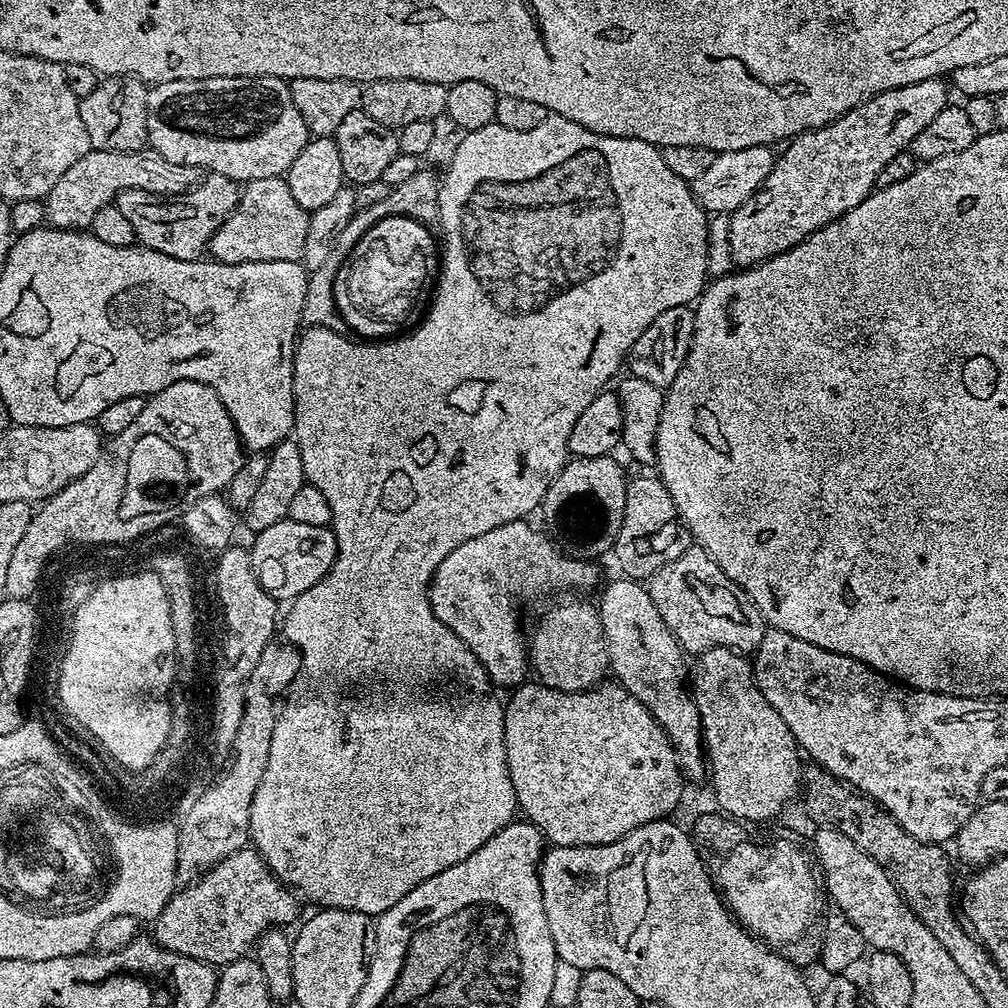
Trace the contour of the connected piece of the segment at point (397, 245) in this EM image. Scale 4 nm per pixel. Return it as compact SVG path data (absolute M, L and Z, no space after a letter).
M387 216L362 236L335 275L334 296L340 316L349 329L366 340L382 340L403 331L418 311L425 309L440 268L440 250L431 229L405 216Z

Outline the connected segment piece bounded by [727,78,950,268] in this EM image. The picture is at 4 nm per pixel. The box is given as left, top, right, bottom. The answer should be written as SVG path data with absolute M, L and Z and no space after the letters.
M940 78L914 82L910 86L898 86L862 102L834 122L801 132L799 136L787 141L785 148L788 149L777 155L776 168L770 178L766 178L762 187L727 217L728 252L736 263L733 265L750 268L774 258L798 246L807 236L822 230L822 226L854 210L854 206L861 204L876 188L876 179L882 166L886 166L886 162L890 162L894 154L911 149L915 136L938 115L938 110L948 107L948 92L950 93L949 85Z

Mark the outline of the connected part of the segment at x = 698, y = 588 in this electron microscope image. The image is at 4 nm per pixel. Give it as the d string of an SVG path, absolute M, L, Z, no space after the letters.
M693 546L678 554L674 562L666 562L666 566L651 576L646 587L654 606L658 606L658 614L662 614L662 622L666 622L685 653L699 654L708 648L733 648L741 654L752 654L762 642L762 634L766 631L763 614L758 606L754 606L750 597L745 596L744 591L724 573L722 566L714 562L705 548Z

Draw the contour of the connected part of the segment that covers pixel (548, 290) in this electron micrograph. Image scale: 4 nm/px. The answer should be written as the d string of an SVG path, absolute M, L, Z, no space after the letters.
M549 114L546 122L534 126L534 130L506 130L506 126L493 122L478 130L468 132L458 150L455 151L452 161L443 169L438 202L440 203L438 228L439 231L444 231L442 271L439 273L438 283L435 285L434 295L431 297L430 307L426 312L428 317L421 322L420 328L414 329L409 336L400 334L395 338L385 339L383 342L361 342L356 338L347 340L349 338L347 335L331 332L328 328L308 326L299 333L296 342L296 354L292 358L292 393L296 399L294 436L302 450L305 481L318 486L318 490L322 490L322 494L326 494L326 502L330 502L332 511L330 527L332 533L336 535L336 561L321 580L314 586L310 586L310 590L298 594L290 601L287 605L288 613L285 616L283 613L282 616L283 639L300 649L300 672L297 674L295 682L290 685L286 699L279 705L274 726L274 738L270 738L270 758L266 758L266 774L262 774L262 782L258 782L258 790L254 790L254 802L250 806L250 826L248 827L251 847L259 852L271 872L278 879L283 880L289 888L299 893L305 901L307 901L306 899L313 900L314 903L320 904L316 906L321 909L341 908L351 912L361 912L373 918L378 918L386 910L390 910L390 906L394 906L394 902L402 902L402 898L406 898L406 894L410 894L410 890L414 890L414 886L426 882L426 878L434 878L434 874L442 874L442 870L470 858L470 854L474 854L474 850L478 850L478 846L482 846L490 838L494 838L494 834L498 834L498 830L502 830L507 824L513 823L515 816L512 815L517 815L518 812L514 786L510 782L510 770L506 762L504 704L492 693L494 685L488 679L488 671L481 666L478 658L464 645L462 638L458 638L458 634L454 634L445 624L438 622L438 618L432 612L428 601L428 586L432 582L433 574L438 570L442 558L446 558L446 554L450 554L455 548L462 546L462 542L466 542L470 538L478 538L478 534L486 534L506 522L531 517L531 512L535 508L537 511L543 505L546 490L550 490L554 478L570 459L568 450L570 434L574 430L574 422L578 422L578 417L582 415L582 410L586 410L586 406L590 406L590 402L594 402L594 398L598 398L600 393L611 385L608 383L611 382L612 375L619 368L625 367L628 352L634 346L634 342L638 342L638 338L642 338L642 330L646 330L646 326L650 326L650 322L654 322L654 318L658 318L658 314L664 313L665 310L674 310L674 306L691 305L699 300L701 292L706 287L706 281L709 279L709 213L705 212L704 207L694 198L689 181L678 178L678 174L674 174L674 170L670 170L670 166L666 166L663 151L654 144L647 144L634 138L603 136L594 130L586 130L582 126L578 126L578 122L570 122L555 114Z

